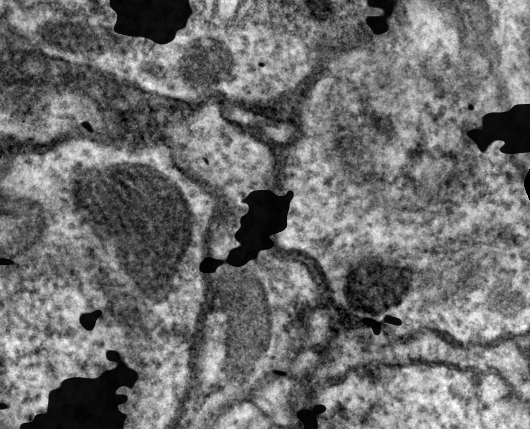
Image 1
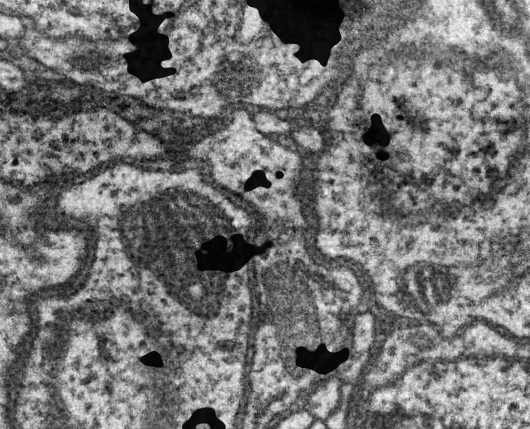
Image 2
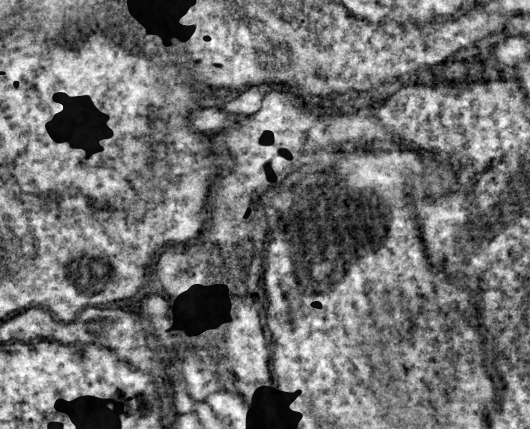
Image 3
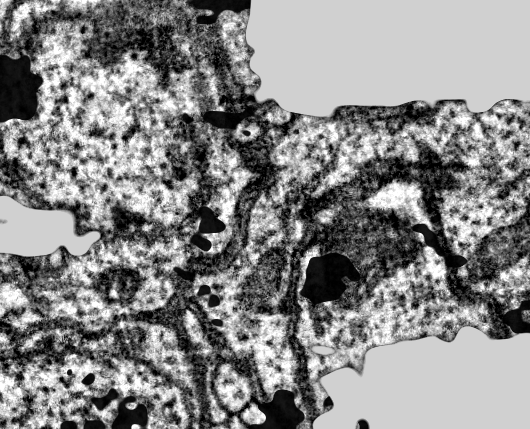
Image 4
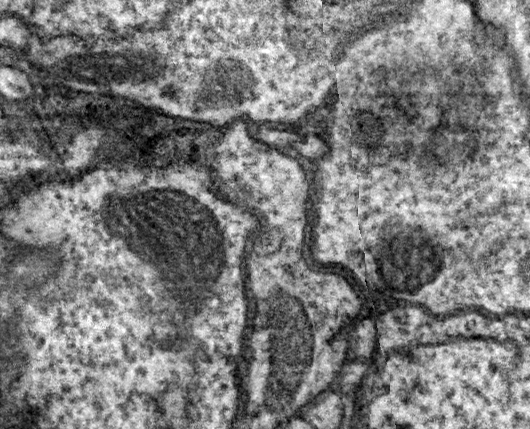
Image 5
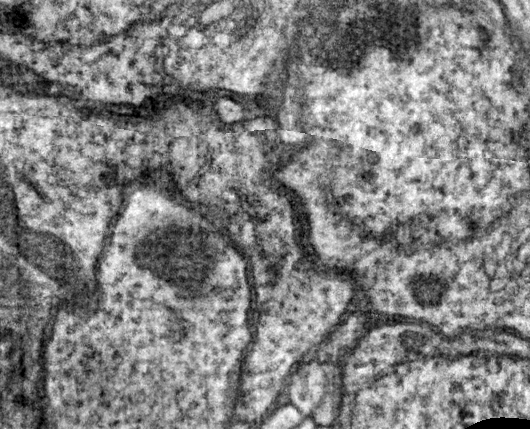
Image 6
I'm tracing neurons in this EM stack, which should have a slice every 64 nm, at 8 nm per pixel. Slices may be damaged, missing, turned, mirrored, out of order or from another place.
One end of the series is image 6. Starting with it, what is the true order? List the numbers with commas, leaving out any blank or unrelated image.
6, 4, 3, 2, 1, 5

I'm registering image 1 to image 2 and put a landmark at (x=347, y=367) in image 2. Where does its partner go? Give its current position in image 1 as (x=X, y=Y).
(x=291, y=361)

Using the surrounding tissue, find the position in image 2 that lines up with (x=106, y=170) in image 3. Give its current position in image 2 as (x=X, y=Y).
(x=407, y=188)

